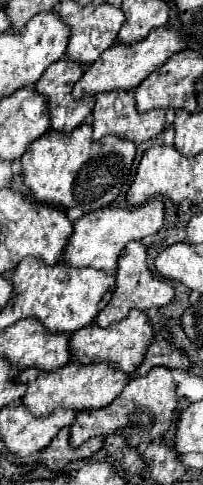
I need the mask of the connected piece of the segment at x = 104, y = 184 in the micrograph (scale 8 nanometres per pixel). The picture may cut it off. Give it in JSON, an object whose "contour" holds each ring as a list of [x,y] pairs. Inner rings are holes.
{"contour":[[[83,123],[79,125],[79,129],[73,129],[69,135],[65,133],[45,133],[41,135],[37,141],[33,141],[29,145],[29,149],[25,151],[25,155],[21,157],[23,161],[23,183],[33,191],[33,197],[41,203],[49,203],[49,205],[57,205],[63,209],[71,209],[71,207],[79,207],[85,213],[101,209],[109,203],[113,203],[131,183],[135,171],[133,171],[133,161],[137,155],[137,145],[133,141],[115,137],[115,135],[107,135],[99,141],[91,139],[91,125]]]}

